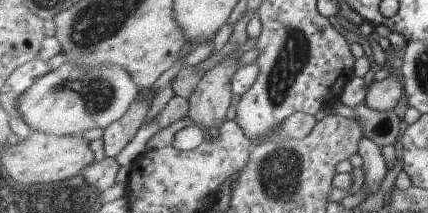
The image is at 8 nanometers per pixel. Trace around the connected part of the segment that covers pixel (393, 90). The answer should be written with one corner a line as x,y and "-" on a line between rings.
395,74
374,82
368,89
365,103
378,111
393,111
406,96
406,84

